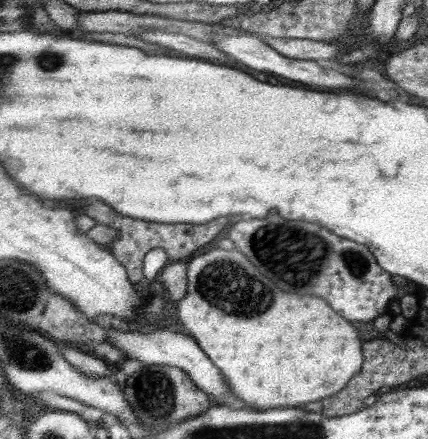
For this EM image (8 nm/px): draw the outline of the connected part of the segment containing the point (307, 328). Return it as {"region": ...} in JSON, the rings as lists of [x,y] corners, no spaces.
{"region":[[[218,248],[218,250],[212,250],[212,252],[200,254],[190,259],[190,262],[187,264],[187,293],[184,295],[184,298],[178,301],[177,310],[180,324],[192,335],[198,347],[208,356],[212,364],[220,370],[220,373],[224,375],[226,384],[230,388],[230,393],[236,396],[237,399],[248,403],[248,408],[252,404],[256,411],[301,407],[311,402],[322,401],[324,398],[340,392],[362,368],[363,343],[359,340],[357,329],[352,326],[350,321],[338,316],[322,298],[316,298],[316,296],[310,296],[310,294],[308,296],[298,296],[298,294],[282,292],[266,276],[262,276],[256,270],[256,266],[252,266],[244,258],[244,254],[240,254],[237,249],[224,250]]]}

